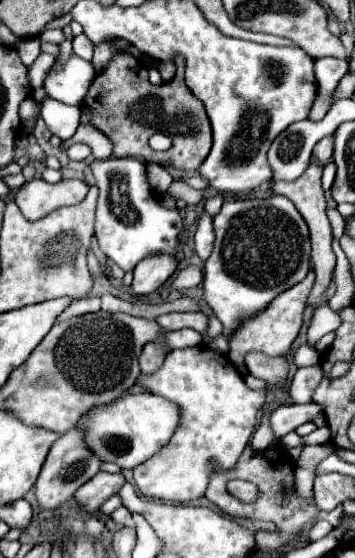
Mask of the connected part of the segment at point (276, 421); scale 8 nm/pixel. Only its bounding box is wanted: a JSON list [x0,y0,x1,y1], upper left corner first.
[270,402,322,448]

